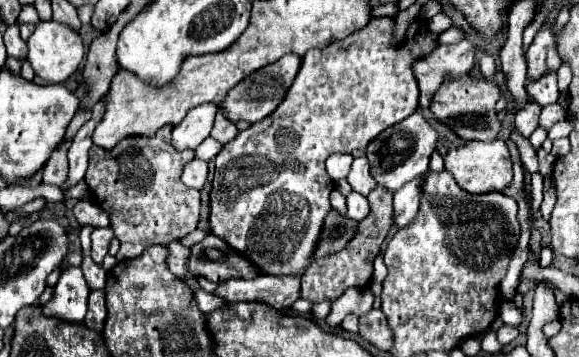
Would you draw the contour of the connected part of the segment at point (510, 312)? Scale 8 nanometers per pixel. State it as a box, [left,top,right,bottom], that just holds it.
[499,300,522,326]

